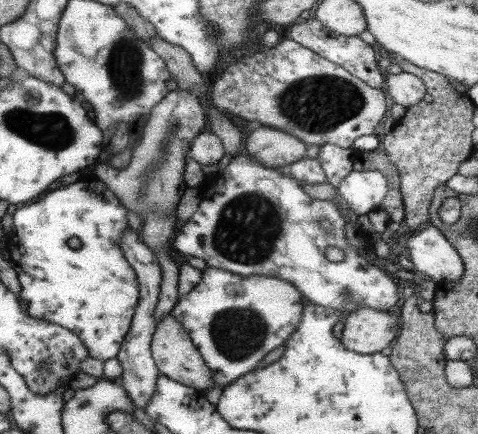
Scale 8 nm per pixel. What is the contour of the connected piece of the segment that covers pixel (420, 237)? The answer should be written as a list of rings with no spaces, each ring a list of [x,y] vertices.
[[[430,226],[411,235],[406,245],[416,275],[435,283],[457,282],[462,277],[461,257],[438,228]]]

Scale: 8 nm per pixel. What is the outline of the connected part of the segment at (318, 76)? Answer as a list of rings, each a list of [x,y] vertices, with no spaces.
[[[281,36],[273,47],[247,53],[227,66],[208,96],[210,104],[225,114],[257,120],[306,145],[331,143],[339,148],[349,148],[358,136],[371,135],[387,110],[381,89],[367,86],[342,66]]]

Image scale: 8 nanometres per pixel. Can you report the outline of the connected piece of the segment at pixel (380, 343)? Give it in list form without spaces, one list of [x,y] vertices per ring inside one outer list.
[[[360,307],[343,318],[342,336],[340,344],[348,351],[367,355],[369,353],[380,352],[382,349],[392,344],[398,336],[400,330],[399,318],[389,316],[389,313],[375,311],[366,307]]]

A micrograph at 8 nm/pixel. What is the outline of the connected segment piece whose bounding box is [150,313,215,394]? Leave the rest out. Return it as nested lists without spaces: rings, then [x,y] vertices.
[[[171,313],[161,316],[161,320],[157,322],[153,336],[151,336],[150,352],[157,371],[169,380],[179,382],[188,389],[195,389],[201,394],[204,394],[205,390],[208,392],[208,389],[215,387],[206,364],[201,360],[199,351],[195,349],[187,332],[181,328],[181,324],[171,316]]]

